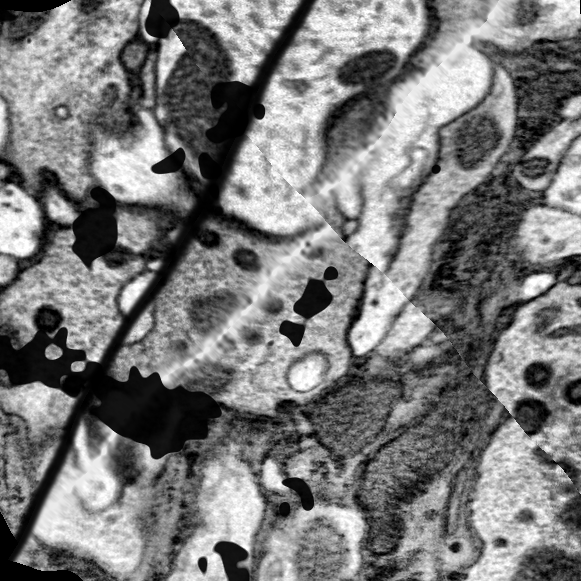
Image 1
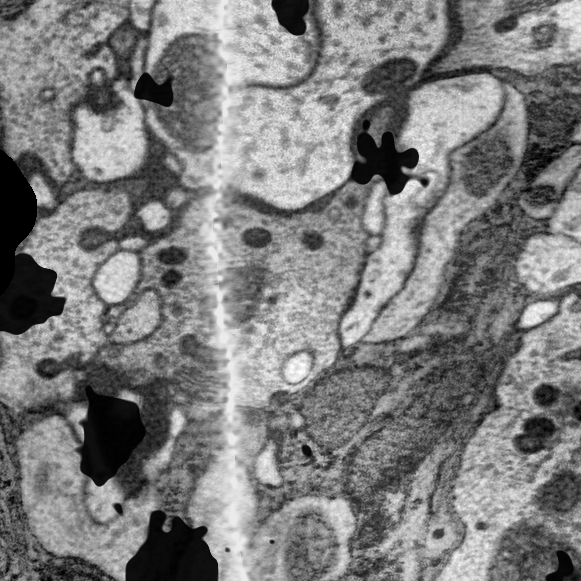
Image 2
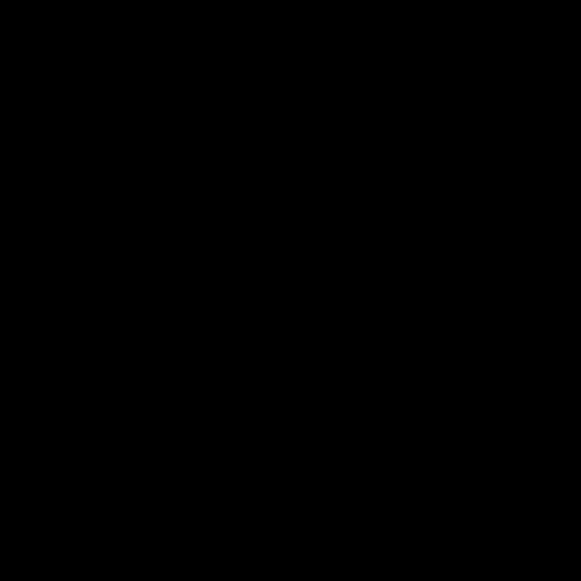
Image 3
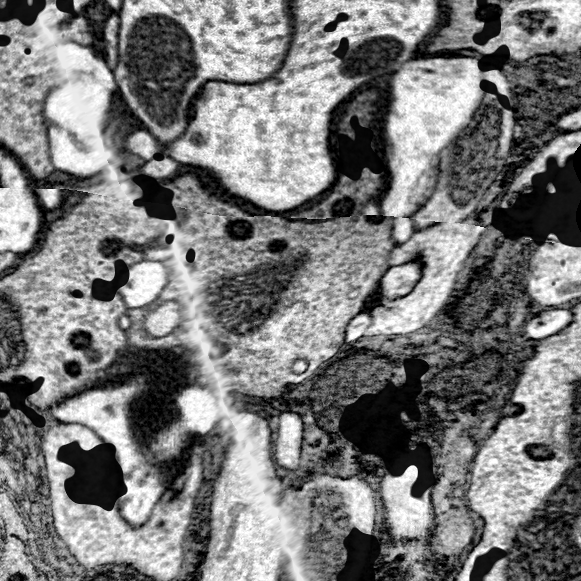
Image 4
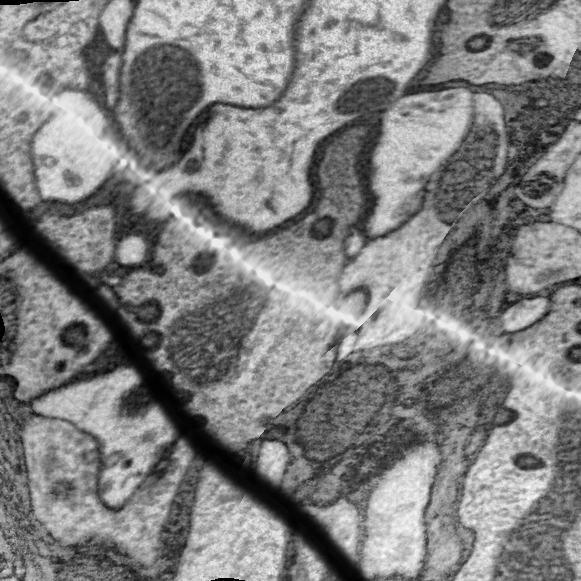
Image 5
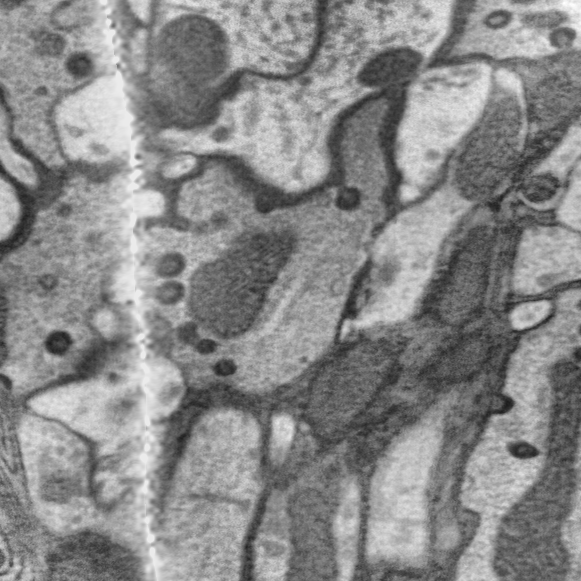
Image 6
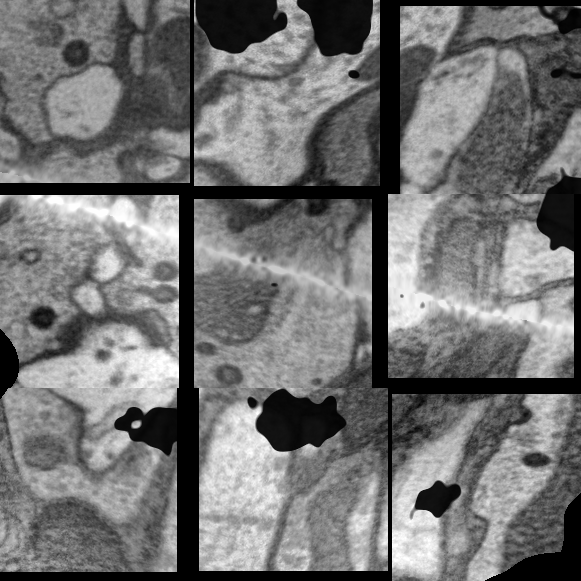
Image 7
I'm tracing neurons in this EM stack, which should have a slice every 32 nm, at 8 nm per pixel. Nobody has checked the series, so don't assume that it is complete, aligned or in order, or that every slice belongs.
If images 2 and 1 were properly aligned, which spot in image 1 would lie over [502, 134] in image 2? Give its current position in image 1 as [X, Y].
[490, 108]

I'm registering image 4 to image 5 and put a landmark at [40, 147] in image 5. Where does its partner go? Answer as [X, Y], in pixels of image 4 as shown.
[48, 110]

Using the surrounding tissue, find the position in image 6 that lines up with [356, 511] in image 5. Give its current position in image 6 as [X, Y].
[359, 491]

